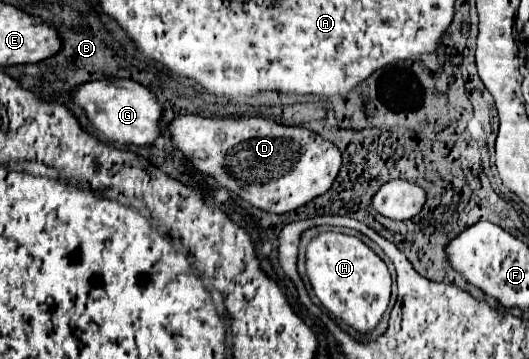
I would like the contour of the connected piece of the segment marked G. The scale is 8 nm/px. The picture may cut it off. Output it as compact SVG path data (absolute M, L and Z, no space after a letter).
M102 79L84 83L74 89L74 105L82 107L88 113L90 123L108 143L152 145L160 137L164 105L156 99L156 95L148 87L132 79Z

